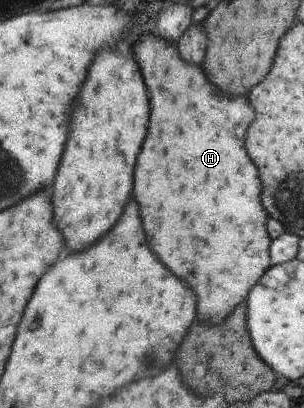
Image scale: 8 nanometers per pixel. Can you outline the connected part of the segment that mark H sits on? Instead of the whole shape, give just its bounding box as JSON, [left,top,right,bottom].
[133,34,272,326]

